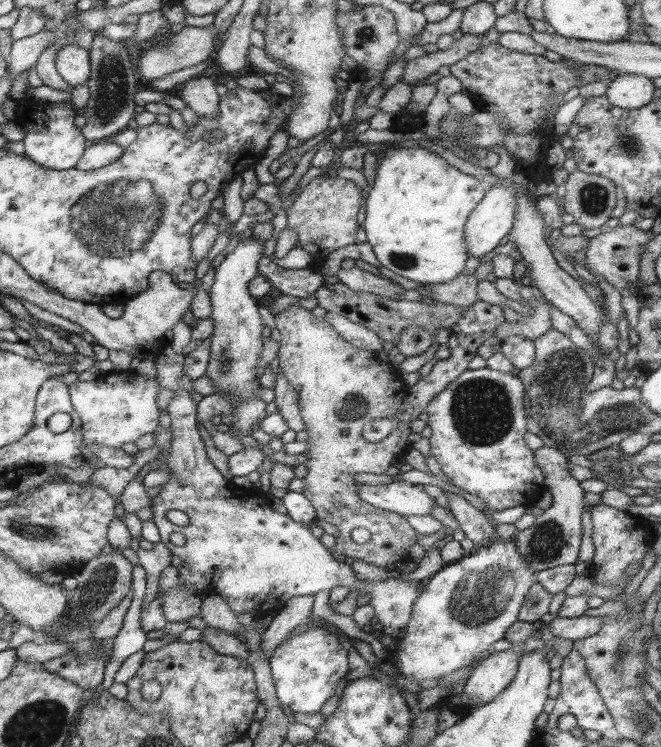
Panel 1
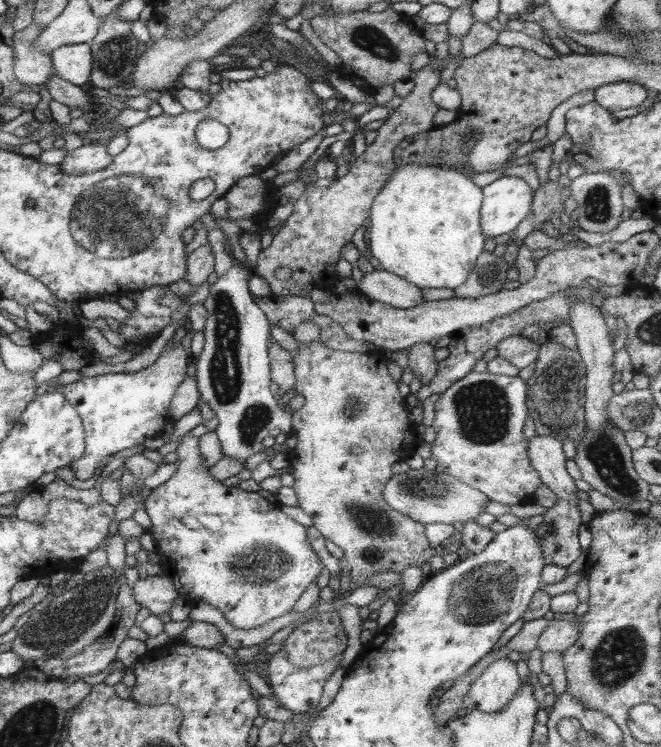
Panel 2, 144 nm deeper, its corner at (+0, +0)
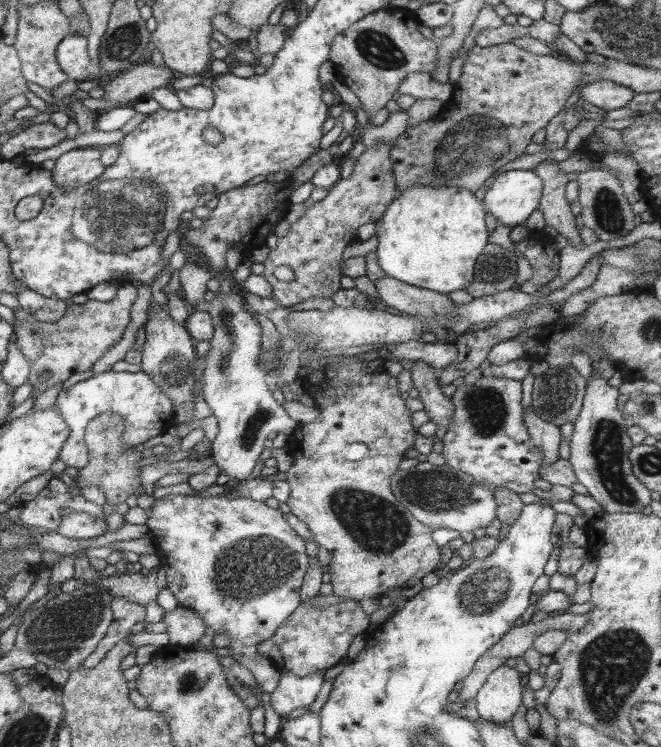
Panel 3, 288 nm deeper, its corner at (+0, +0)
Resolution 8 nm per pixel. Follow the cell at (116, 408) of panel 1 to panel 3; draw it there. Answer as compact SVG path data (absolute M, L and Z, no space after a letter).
M101 372L85 382L77 382L67 390L61 390L57 394L55 404L59 406L61 418L71 428L69 438L61 446L59 460L67 464L67 468L85 468L89 462L89 450L85 444L85 428L87 424L105 412L115 412L125 422L123 432L119 434L119 442L127 448L135 448L137 444L147 442L149 438L155 438L159 434L165 434L175 426L175 412L173 412L173 400L165 396L149 376L143 372Z

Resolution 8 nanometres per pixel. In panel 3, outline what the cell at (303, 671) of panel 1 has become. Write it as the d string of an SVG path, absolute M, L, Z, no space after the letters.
M279 670L277 688L269 694L273 712L279 714L281 720L285 720L291 710L303 710L305 706L309 706L323 684L323 672L325 670L309 672L307 676L297 676L287 670Z

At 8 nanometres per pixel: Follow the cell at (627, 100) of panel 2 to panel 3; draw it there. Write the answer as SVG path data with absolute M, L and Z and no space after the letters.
M597 80L597 82L591 82L589 86L581 88L579 90L581 94L581 102L589 102L597 108L603 108L603 110L617 110L617 108L625 108L635 92L631 88L625 88L621 84L615 84L611 80Z

